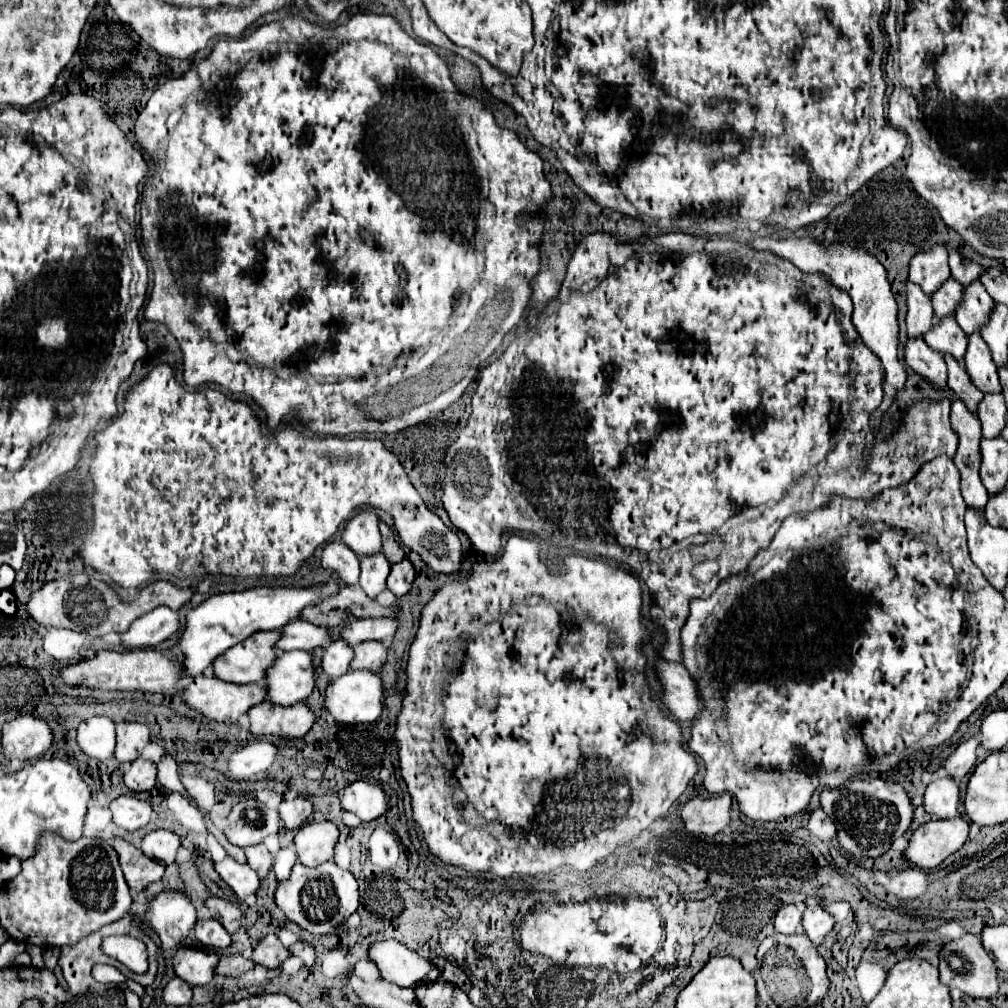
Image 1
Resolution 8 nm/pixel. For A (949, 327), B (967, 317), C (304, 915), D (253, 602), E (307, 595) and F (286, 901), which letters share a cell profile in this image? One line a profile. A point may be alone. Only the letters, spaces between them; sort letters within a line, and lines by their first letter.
A
B
C F
D E

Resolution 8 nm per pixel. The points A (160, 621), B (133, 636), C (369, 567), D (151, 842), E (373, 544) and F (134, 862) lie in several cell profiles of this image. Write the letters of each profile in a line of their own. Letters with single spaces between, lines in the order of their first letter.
A B
C
D
E
F

